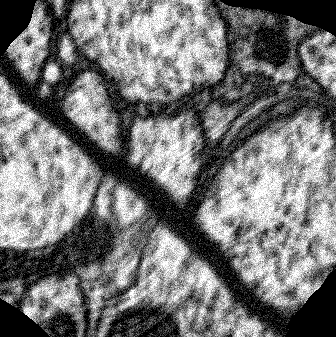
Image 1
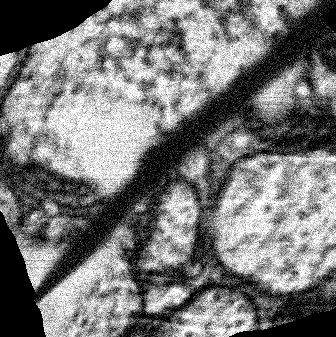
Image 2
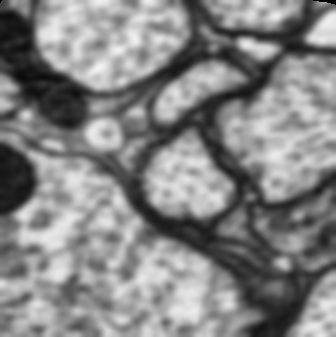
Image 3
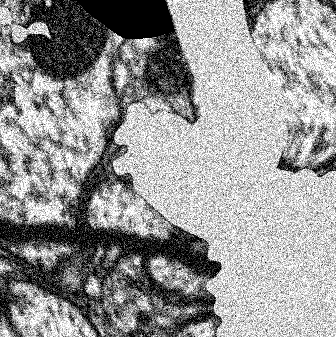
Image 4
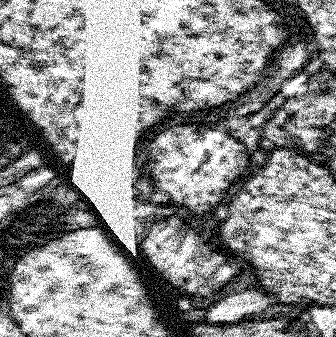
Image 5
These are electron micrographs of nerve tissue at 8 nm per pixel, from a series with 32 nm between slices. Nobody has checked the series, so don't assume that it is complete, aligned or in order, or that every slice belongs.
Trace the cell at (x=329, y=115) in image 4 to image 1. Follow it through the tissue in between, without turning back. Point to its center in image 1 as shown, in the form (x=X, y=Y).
(x=25, y=177)

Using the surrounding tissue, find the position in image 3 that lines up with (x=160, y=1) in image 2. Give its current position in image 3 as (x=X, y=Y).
(x=52, y=323)

